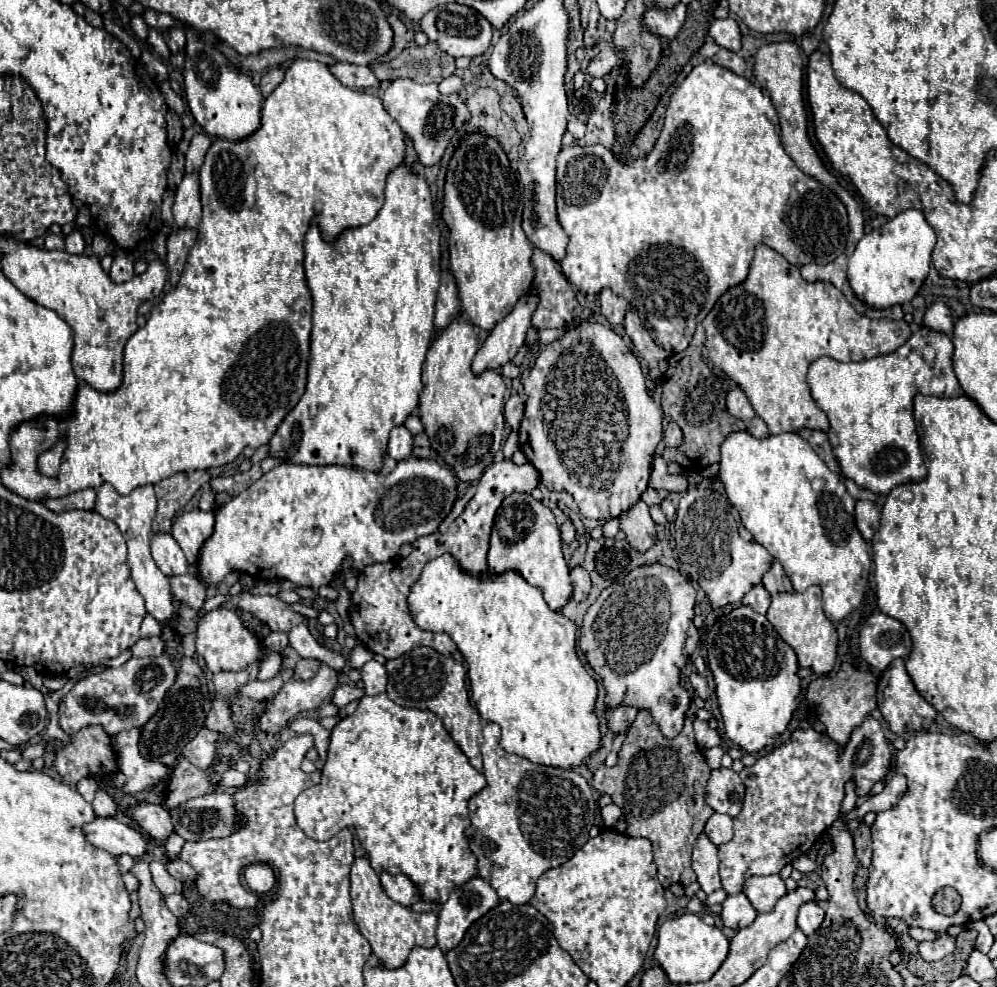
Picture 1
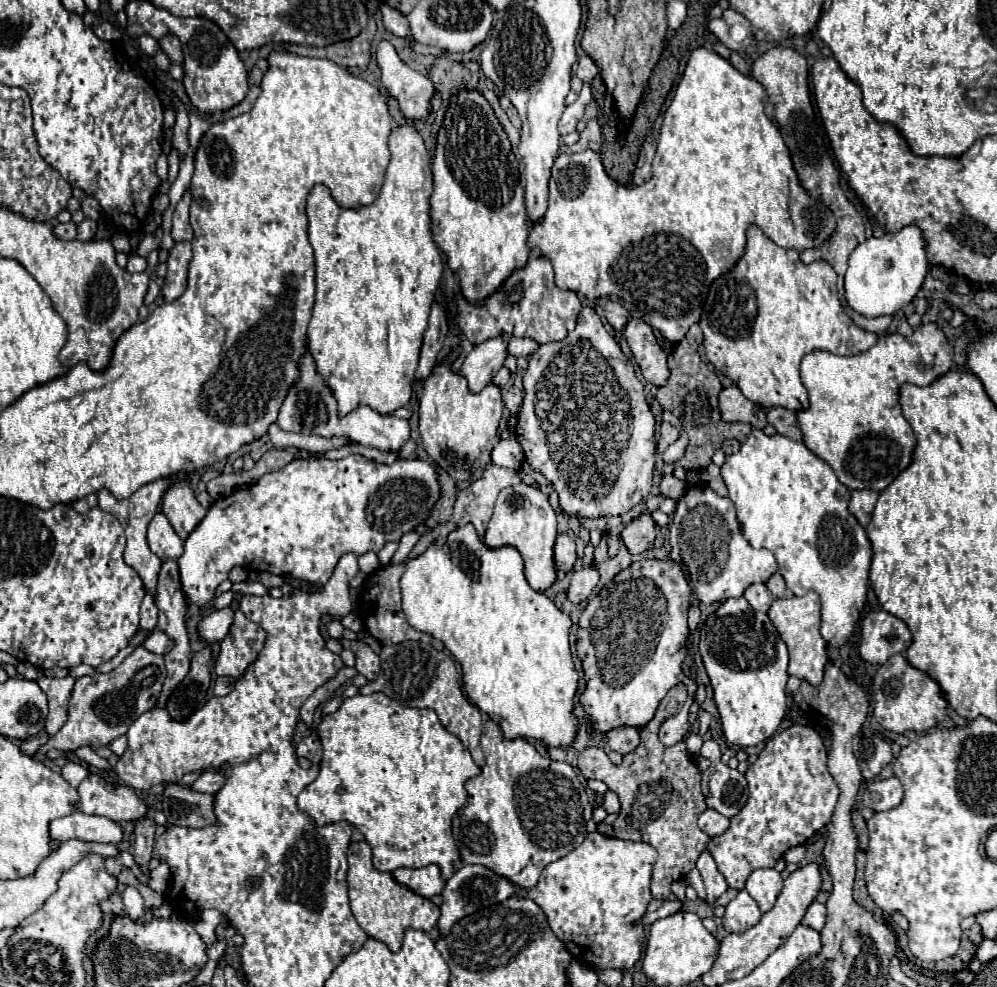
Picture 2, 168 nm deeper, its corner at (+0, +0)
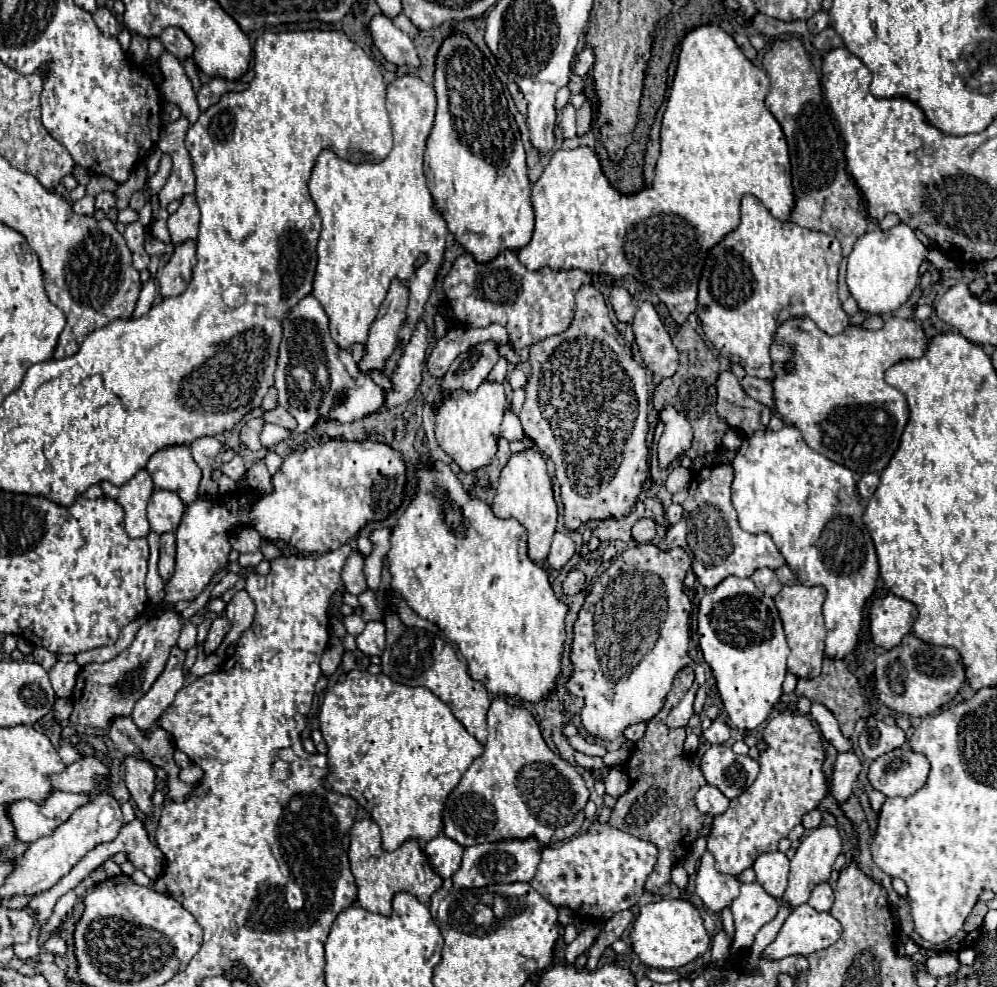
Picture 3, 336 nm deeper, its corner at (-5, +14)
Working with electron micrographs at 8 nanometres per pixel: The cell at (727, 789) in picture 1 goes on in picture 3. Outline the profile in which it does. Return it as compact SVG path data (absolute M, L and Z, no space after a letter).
M712 745L700 761L700 769L706 781L718 787L728 799L742 795L756 779L760 767L758 761L748 755L736 755L728 745Z

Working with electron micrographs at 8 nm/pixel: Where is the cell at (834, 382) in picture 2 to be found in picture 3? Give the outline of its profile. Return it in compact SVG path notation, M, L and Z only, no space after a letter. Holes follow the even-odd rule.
M808 317L786 319L774 331L774 339L770 345L776 413L780 413L784 423L796 427L802 433L810 449L860 475L870 471L880 473L898 449L900 435L908 423L906 399L898 389L884 381L884 371L900 359L922 357L926 345L928 337L924 335L920 323L912 319L890 317L878 331L870 331L860 325L848 325L848 329L844 329L844 333L838 335L826 335ZM790 363L794 365L792 371L788 371Z

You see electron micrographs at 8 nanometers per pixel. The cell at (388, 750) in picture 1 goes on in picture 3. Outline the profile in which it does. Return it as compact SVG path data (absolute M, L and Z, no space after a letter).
M350 671L346 675L344 683L336 683L332 689L326 691L322 709L320 709L320 731L324 741L328 743L328 759L330 759L330 775L326 777L326 787L334 789L336 793L354 797L368 813L370 817L378 823L380 831L382 831L382 847L386 851L394 851L398 849L406 839L416 837L420 841L430 841L436 835L442 833L442 809L444 809L444 801L448 797L448 793L456 787L456 783L460 781L460 777L464 775L464 771L468 769L468 765L472 765L472 761L476 757L482 755L484 747L464 729L464 725L454 717L454 713L450 711L450 707L440 701L432 691L424 689L424 687L408 687L408 685L400 685L394 683L388 675L380 673L380 675L370 675L368 671Z

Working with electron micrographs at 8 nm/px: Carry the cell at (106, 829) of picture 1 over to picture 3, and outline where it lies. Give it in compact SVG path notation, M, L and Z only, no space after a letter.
M54 789L44 805L36 805L34 801L14 801L8 805L8 817L14 825L16 839L32 843L50 835L84 803L88 803L88 795L84 793L74 795Z

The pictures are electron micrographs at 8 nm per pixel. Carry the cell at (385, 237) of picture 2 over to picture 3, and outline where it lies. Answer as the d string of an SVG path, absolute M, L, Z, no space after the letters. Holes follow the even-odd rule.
M416 75L396 77L386 89L386 109L390 113L394 147L384 161L350 163L328 147L320 151L308 183L322 217L312 295L330 317L332 339L344 349L366 341L368 327L394 277L412 289L410 319L400 331L400 341L408 343L430 297L446 250L448 227L436 209L422 169L424 145L436 111L434 87ZM420 253L426 253L428 261L416 269L414 261Z

